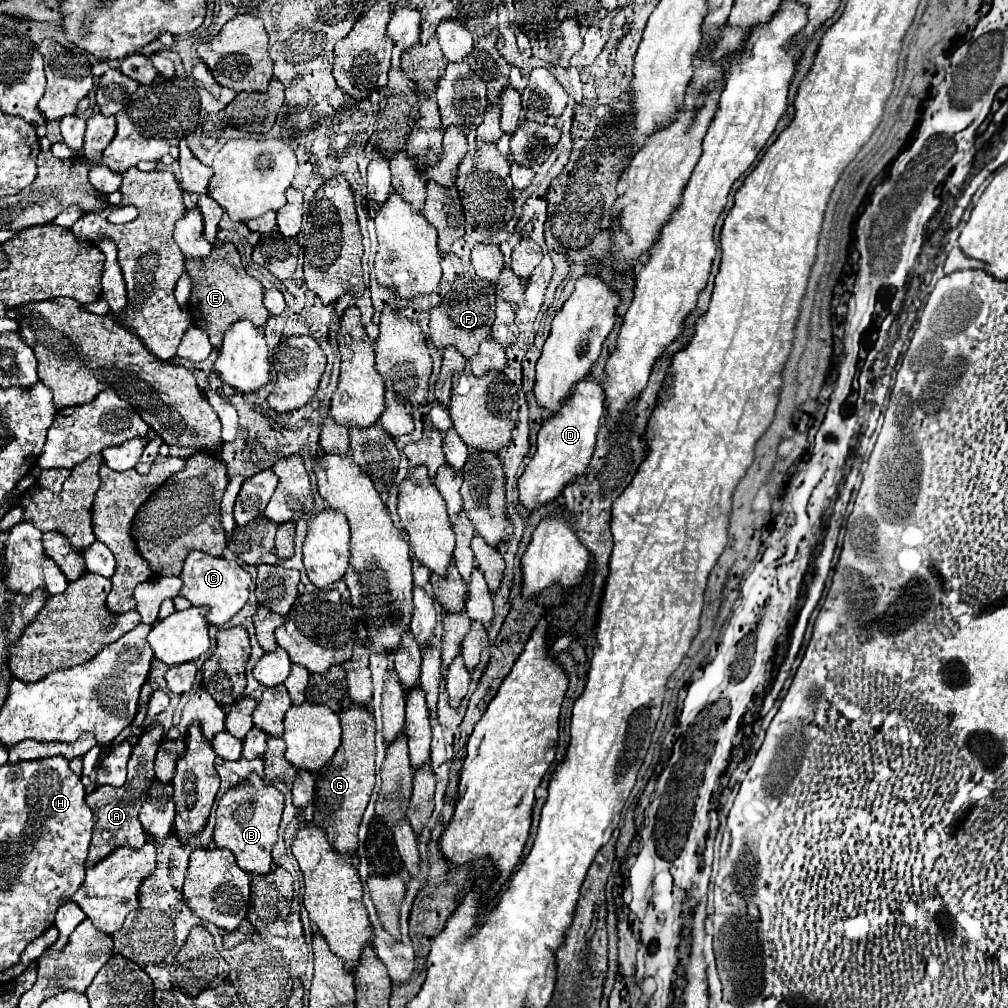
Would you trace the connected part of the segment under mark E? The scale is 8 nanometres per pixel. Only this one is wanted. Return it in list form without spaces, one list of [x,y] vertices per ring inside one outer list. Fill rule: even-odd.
[[[232,242],[214,246],[208,254],[208,260],[186,260],[186,272],[192,278],[192,296],[188,310],[194,324],[204,328],[204,332],[210,336],[214,348],[222,346],[224,332],[232,326],[232,322],[246,318],[254,326],[262,326],[268,320],[270,312],[262,304],[262,284],[246,274],[240,262],[240,254]]]

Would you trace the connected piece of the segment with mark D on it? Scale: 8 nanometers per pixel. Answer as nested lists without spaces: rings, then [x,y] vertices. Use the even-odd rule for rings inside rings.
[[[590,376],[584,382],[578,382],[572,400],[568,400],[560,412],[550,416],[540,432],[538,432],[538,450],[528,462],[524,474],[518,478],[518,500],[528,510],[538,510],[560,496],[564,486],[576,478],[580,478],[594,452],[596,434],[600,426],[600,418],[604,412],[604,392],[602,386],[592,382]]]

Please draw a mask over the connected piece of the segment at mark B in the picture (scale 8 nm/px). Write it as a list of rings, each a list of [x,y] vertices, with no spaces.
[[[256,772],[230,788],[218,802],[214,842],[218,848],[228,848],[236,856],[238,866],[248,874],[266,874],[272,868],[270,850],[276,842],[280,816],[284,810],[284,794],[266,784]]]

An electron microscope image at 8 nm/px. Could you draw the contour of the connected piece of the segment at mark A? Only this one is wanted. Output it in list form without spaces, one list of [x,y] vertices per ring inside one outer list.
[[[156,726],[154,730],[148,730],[146,734],[142,734],[132,750],[130,762],[128,762],[128,780],[122,788],[112,788],[112,786],[100,786],[94,792],[90,792],[86,796],[86,804],[90,806],[90,810],[94,812],[94,830],[92,830],[92,844],[90,844],[90,852],[88,852],[88,860],[86,866],[94,866],[100,860],[104,860],[108,854],[112,854],[116,848],[120,846],[130,846],[130,848],[140,848],[148,836],[138,820],[140,808],[146,800],[148,788],[154,780],[154,758],[156,758],[156,750],[160,746],[162,740],[162,726]]]

